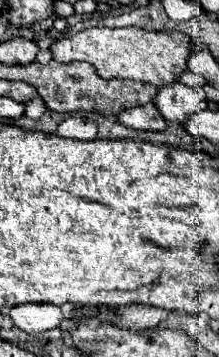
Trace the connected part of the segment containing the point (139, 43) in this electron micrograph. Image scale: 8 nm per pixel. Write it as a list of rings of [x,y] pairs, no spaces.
[[[95,27],[51,45],[53,59],[61,63],[85,61],[91,63],[97,69],[97,73],[103,75],[105,79],[135,79],[141,83],[151,83],[159,89],[177,83],[181,73],[189,71],[187,63],[195,49],[197,45],[185,33],[179,31],[157,33],[141,27],[121,27],[121,29]]]

